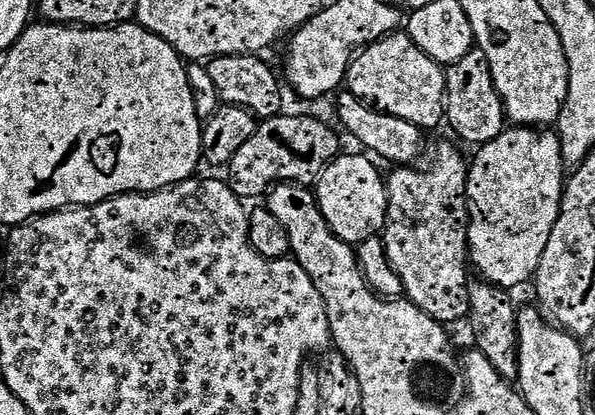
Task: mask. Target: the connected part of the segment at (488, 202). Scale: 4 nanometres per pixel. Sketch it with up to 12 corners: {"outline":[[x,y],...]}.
{"outline":[[507,128],[466,175],[468,258],[531,281],[568,174],[557,133]]}

